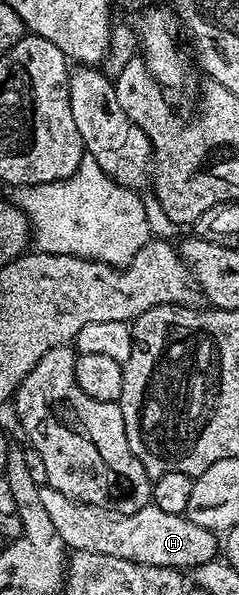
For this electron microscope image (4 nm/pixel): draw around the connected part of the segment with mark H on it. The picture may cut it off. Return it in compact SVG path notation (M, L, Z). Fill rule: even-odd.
M48 486L38 487L36 493L37 500L43 502L45 516L51 518L53 531L59 534L66 549L73 552L111 554L111 558L127 558L127 562L178 570L192 570L218 559L218 533L195 526L195 522L185 516L166 514L152 502L143 510L135 510L135 514L119 514L99 506L81 504Z

